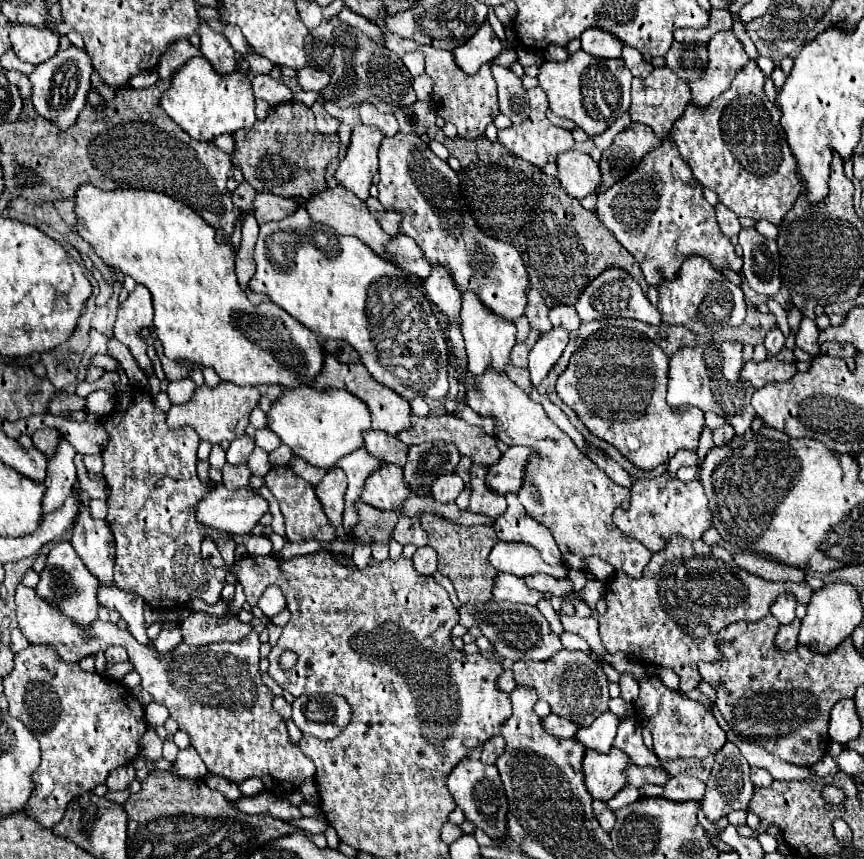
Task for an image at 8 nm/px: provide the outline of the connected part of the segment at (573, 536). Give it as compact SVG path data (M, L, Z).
M446 339L446 341L448 341L448 363L450 363L450 369L454 369L454 373L456 373L458 385L464 385L464 397L466 397L468 407L480 415L490 415L494 419L496 437L502 439L504 443L508 443L508 445L532 445L538 451L540 461L528 469L528 473L524 477L524 485L518 493L518 499L522 501L528 515L532 515L538 523L546 525L552 531L552 535L554 535L554 539L562 551L564 563L570 569L582 569L582 559L596 555L596 557L608 561L614 569L622 569L630 577L640 577L642 569L648 565L652 553L640 541L624 535L612 521L612 511L616 507L622 507L622 503L628 503L630 491L626 487L614 483L590 457L586 457L574 445L574 441L556 423L552 423L548 419L542 405L530 401L530 397L516 383L512 383L504 373L484 373L484 377L480 377L480 381L472 381L472 377L468 377L468 369L460 367L458 357L456 357L454 349L450 347L450 339Z

